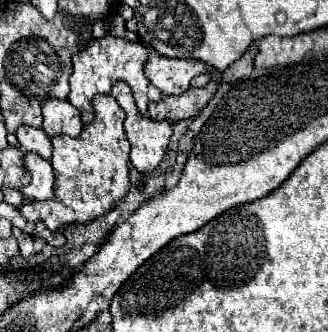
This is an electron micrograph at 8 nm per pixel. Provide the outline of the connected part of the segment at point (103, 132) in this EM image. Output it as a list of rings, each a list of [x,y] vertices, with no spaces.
[[[94,96],[94,120],[84,126],[78,138],[70,136],[54,136],[52,146],[52,166],[56,170],[56,196],[52,200],[32,200],[26,202],[20,212],[26,220],[38,222],[42,220],[48,230],[56,230],[68,224],[86,224],[106,212],[114,210],[128,194],[128,164],[130,164],[130,140],[126,138],[124,120],[126,112],[118,106],[118,102],[106,96]]]

